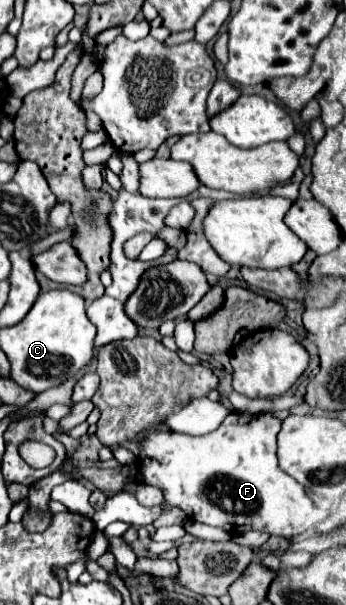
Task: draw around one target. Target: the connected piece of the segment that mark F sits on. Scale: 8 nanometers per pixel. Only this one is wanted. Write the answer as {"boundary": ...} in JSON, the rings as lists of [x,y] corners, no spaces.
{"boundary":[[[230,412],[230,416],[224,418],[224,422],[210,434],[204,436],[188,436],[188,434],[178,434],[170,430],[154,430],[150,432],[142,442],[140,442],[140,456],[138,456],[138,466],[140,466],[140,484],[146,486],[156,486],[164,494],[164,502],[160,506],[146,508],[138,504],[136,496],[132,490],[122,490],[116,496],[110,496],[104,504],[102,510],[96,510],[92,522],[96,530],[104,530],[108,524],[120,520],[130,526],[148,526],[152,524],[164,510],[176,506],[180,508],[188,518],[208,524],[208,526],[218,526],[226,530],[228,534],[236,536],[246,530],[260,530],[268,532],[274,536],[284,536],[292,538],[308,528],[316,526],[330,514],[330,504],[326,498],[310,494],[302,484],[298,484],[294,478],[290,478],[286,472],[280,470],[278,460],[276,460],[276,436],[282,428],[282,420],[272,416],[270,412],[262,414],[242,414],[242,412]]]}

